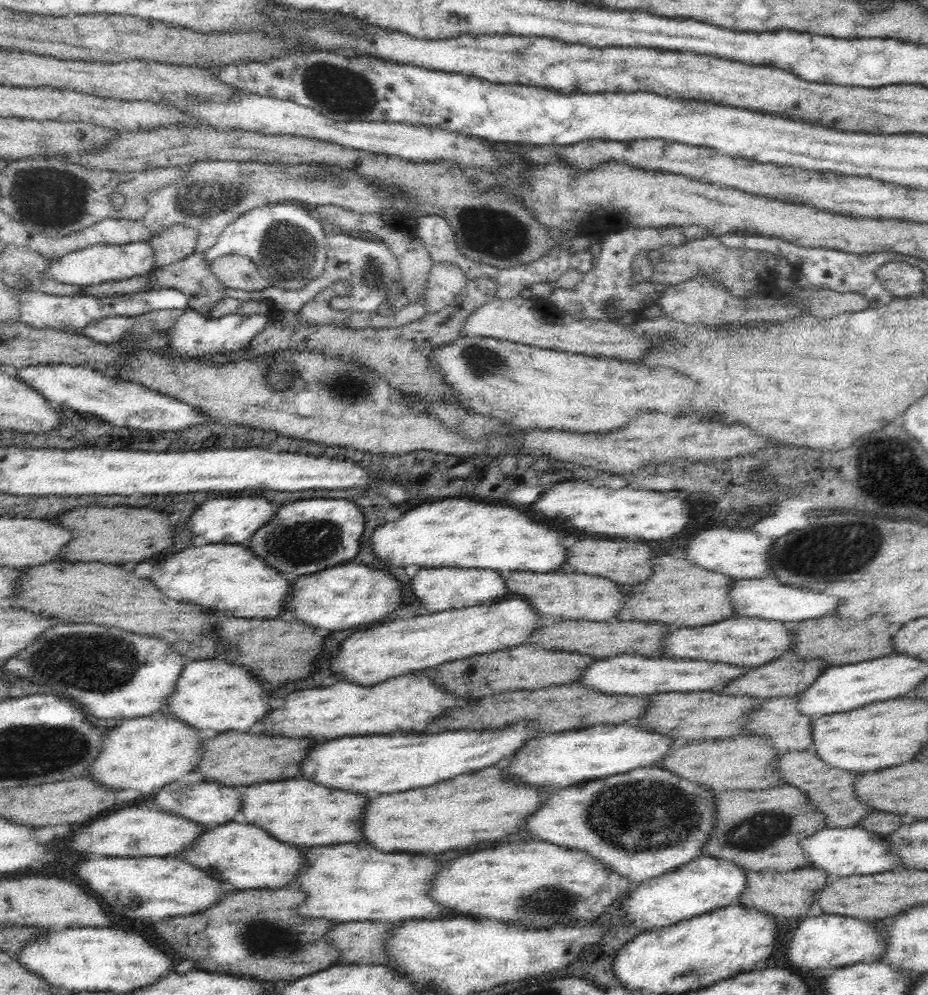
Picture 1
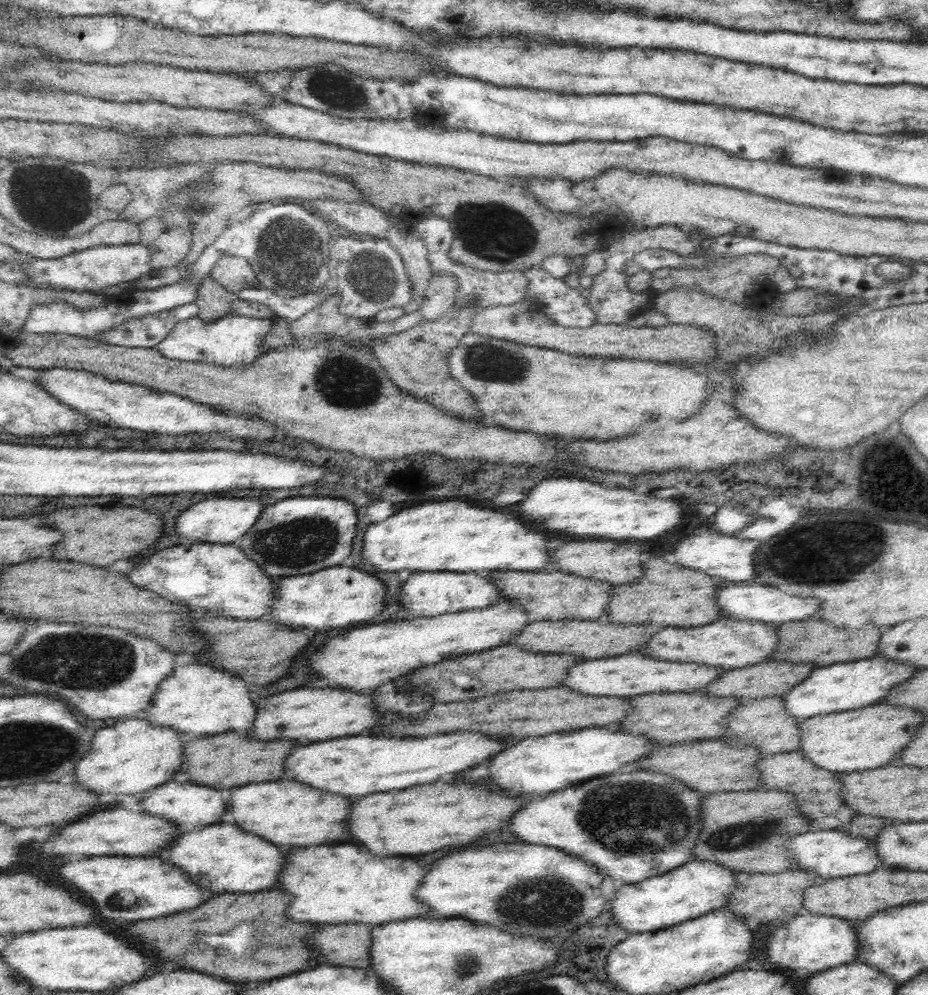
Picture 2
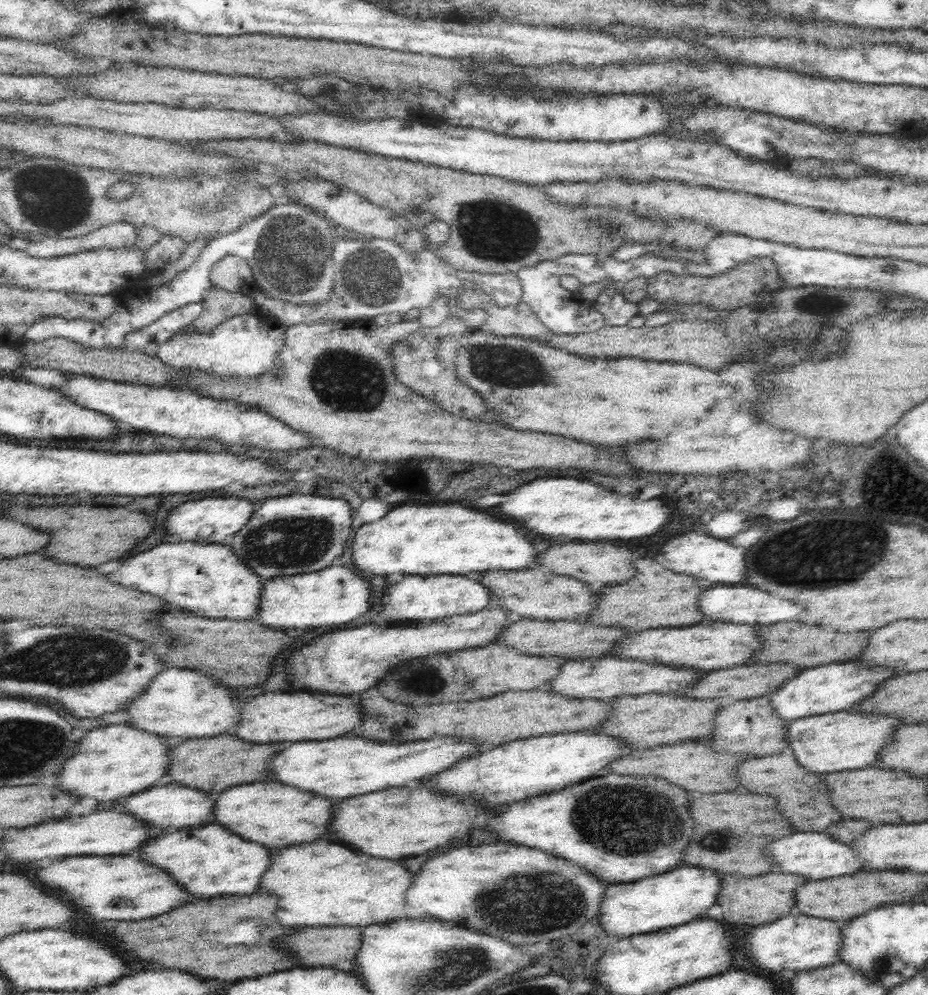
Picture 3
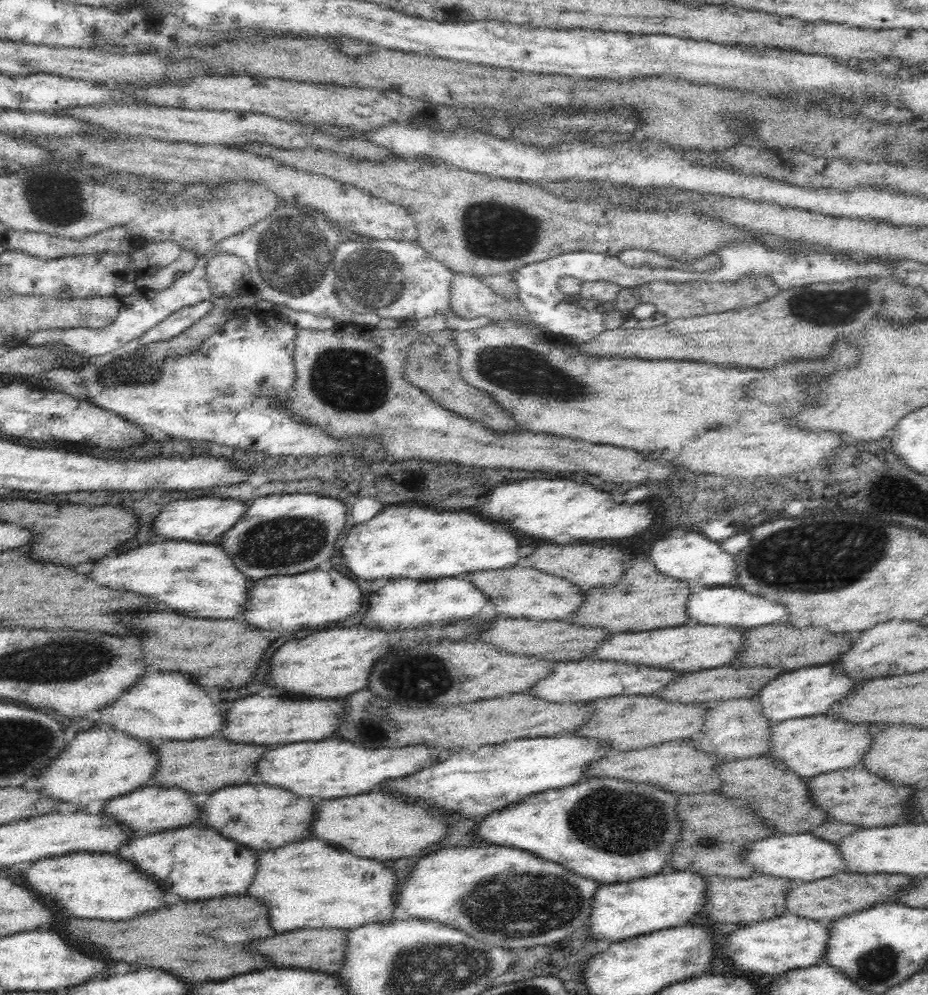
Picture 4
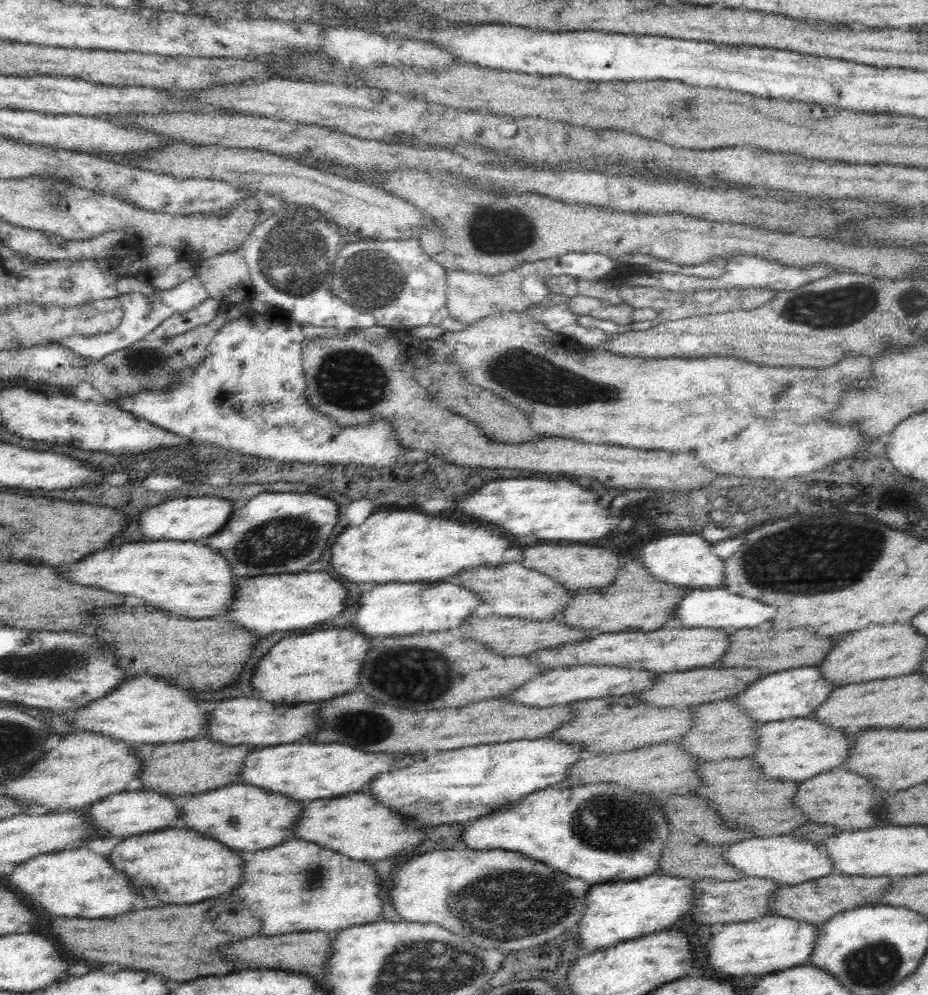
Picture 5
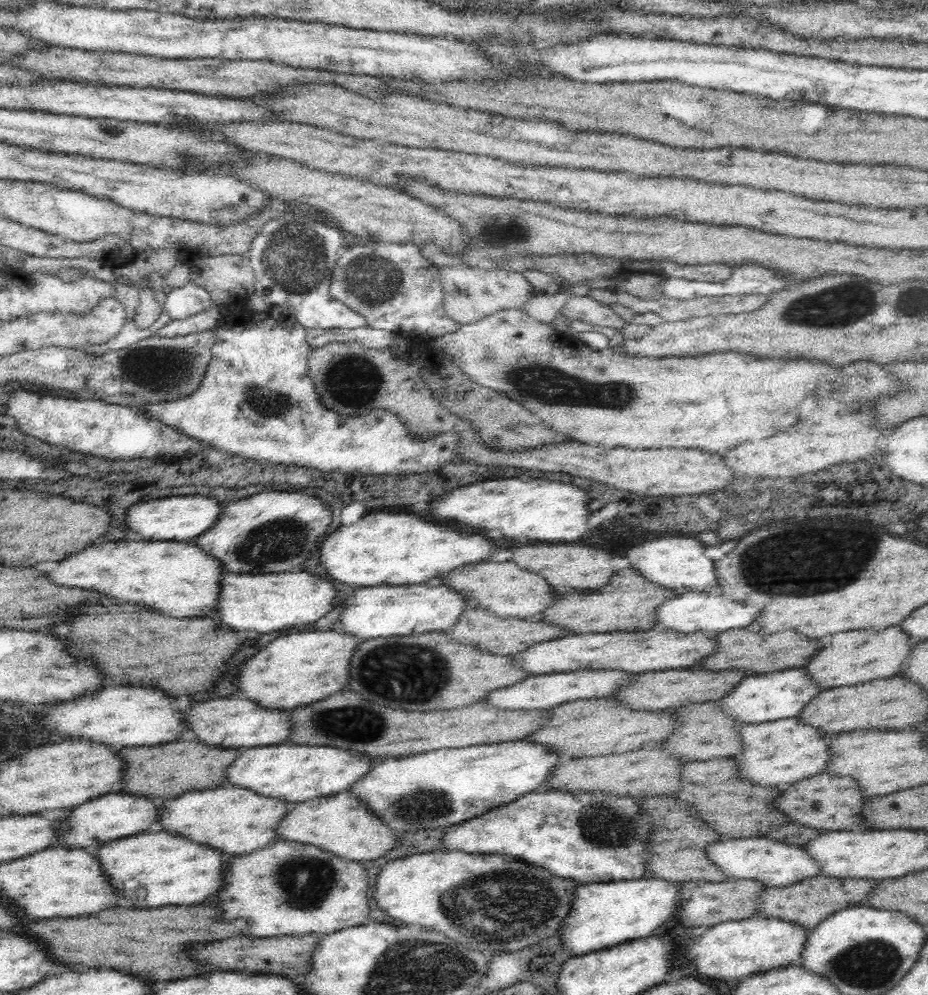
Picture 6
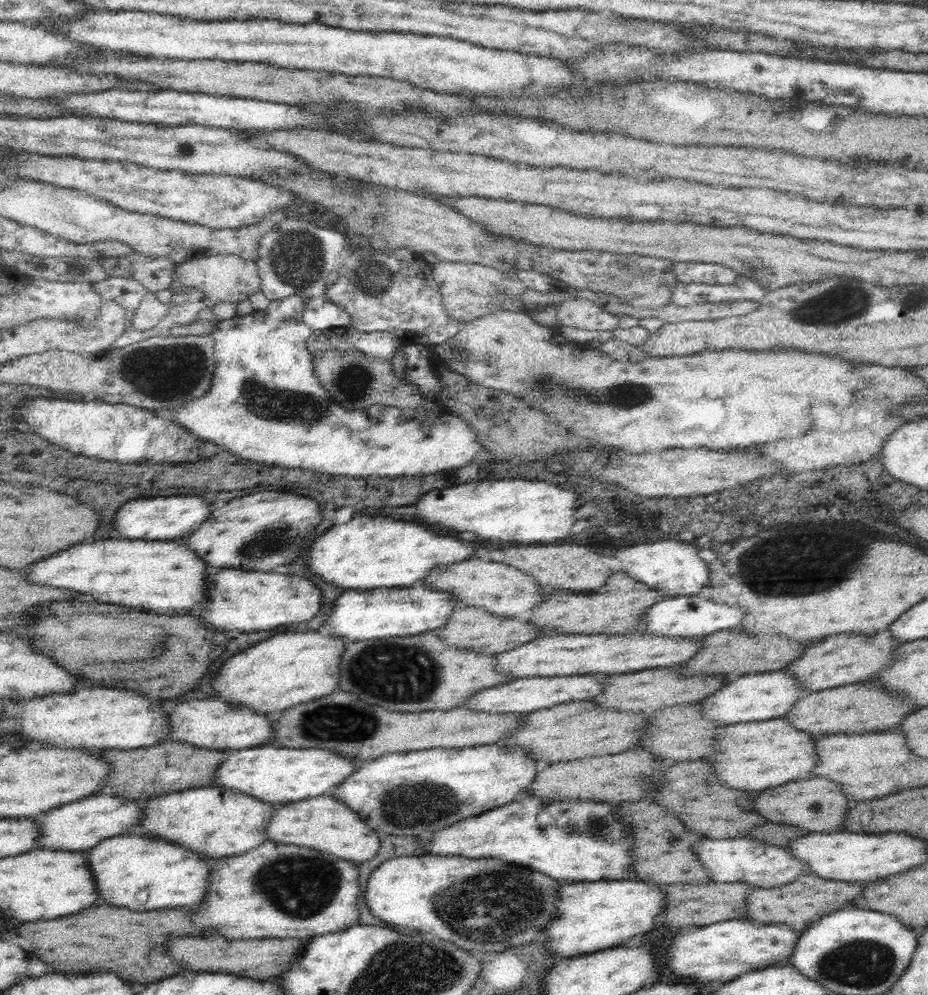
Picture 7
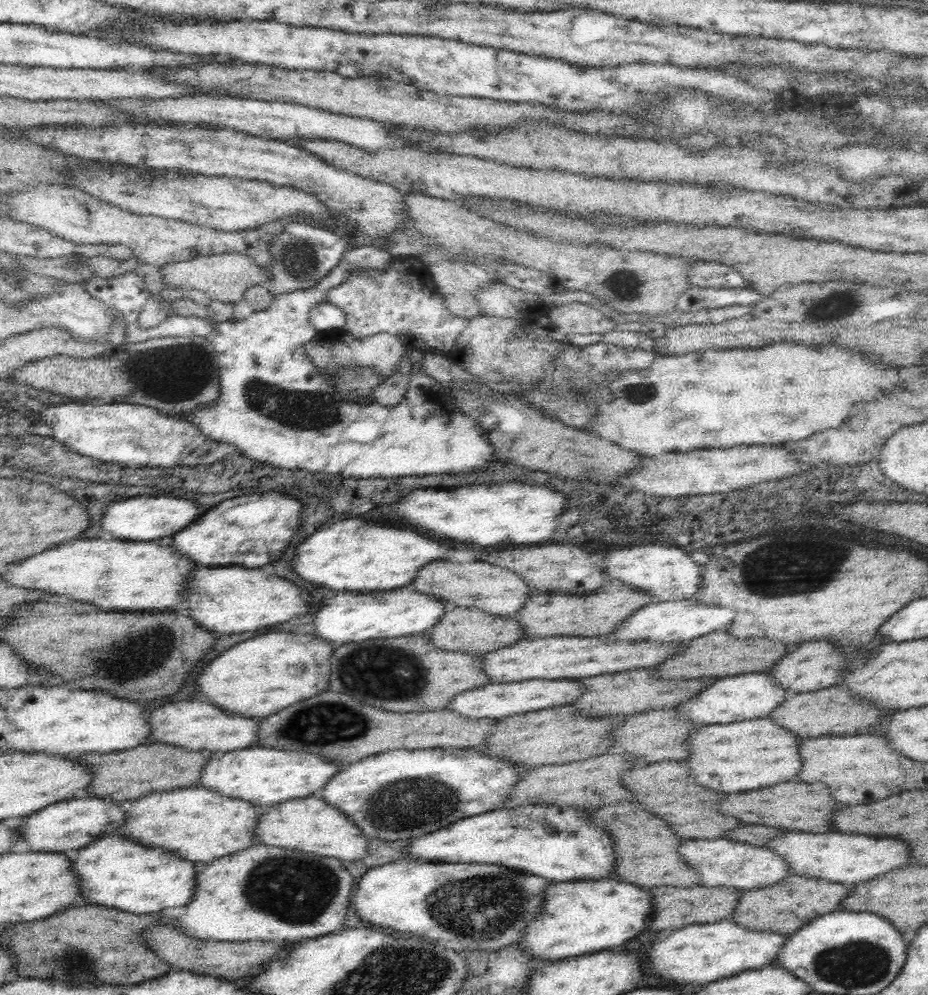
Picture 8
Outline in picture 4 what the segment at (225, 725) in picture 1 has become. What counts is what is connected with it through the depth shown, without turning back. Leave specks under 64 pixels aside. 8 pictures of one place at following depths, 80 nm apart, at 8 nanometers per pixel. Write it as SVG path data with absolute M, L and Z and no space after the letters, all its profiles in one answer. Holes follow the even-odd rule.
M148 670L140 680L136 680L126 692L122 692L114 703L99 709L99 718L94 721L96 728L112 729L124 732L140 741L152 740L196 740L215 736L214 732L222 728L222 712L227 706L214 706L216 700L192 677L180 673Z

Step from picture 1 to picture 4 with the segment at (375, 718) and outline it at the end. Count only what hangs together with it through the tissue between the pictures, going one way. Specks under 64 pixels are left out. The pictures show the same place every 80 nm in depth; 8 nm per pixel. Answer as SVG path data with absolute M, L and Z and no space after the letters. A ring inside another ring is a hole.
M248 696L236 699L232 706L227 706L224 714L222 736L230 742L244 742L244 744L290 744L290 742L318 742L322 738L332 736L338 728L338 718L342 714L344 698L336 700L290 700L290 698L262 698L262 696Z

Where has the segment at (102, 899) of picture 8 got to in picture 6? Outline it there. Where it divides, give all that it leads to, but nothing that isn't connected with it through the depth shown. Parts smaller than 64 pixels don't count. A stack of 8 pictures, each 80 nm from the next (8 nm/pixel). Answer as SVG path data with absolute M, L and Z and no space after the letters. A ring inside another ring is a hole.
M166 831L138 833L105 842L98 848L96 858L112 888L140 910L210 901L222 886L227 859L212 847L198 845Z

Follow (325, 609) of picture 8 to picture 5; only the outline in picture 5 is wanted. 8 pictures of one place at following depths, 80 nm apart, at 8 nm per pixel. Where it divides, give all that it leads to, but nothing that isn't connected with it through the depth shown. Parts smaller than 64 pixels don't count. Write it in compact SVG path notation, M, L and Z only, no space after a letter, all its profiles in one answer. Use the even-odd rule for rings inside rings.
M449 579L436 583L398 582L374 586L360 596L358 604L360 610L355 613L352 628L362 632L368 642L374 638L406 637L450 630L452 626L461 624L481 602L474 593Z

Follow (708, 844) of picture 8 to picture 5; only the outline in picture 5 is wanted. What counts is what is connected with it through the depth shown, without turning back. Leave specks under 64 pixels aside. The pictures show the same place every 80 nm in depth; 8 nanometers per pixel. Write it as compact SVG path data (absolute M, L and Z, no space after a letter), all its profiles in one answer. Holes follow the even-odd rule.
M790 835L744 838L722 848L722 857L728 865L748 878L765 878L779 885L799 885L830 873L830 861L820 853L816 844L798 841Z

